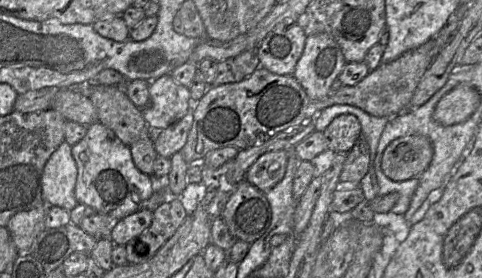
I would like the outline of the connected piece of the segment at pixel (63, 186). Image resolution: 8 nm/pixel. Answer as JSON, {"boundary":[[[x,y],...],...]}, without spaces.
{"boundary":[[[63,142],[48,159],[42,176],[42,196],[48,206],[59,206],[71,211],[79,203],[75,197],[78,175],[72,156],[72,146]]]}

